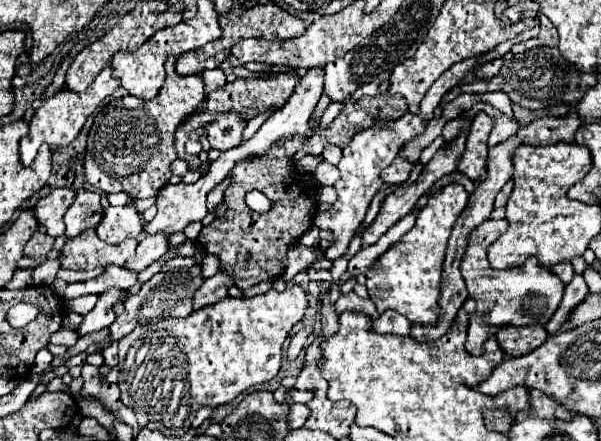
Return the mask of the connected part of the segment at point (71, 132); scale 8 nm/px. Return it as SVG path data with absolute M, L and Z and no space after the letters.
M106 66L106 68L102 68L102 72L94 78L94 82L88 86L86 92L80 94L80 92L62 88L62 90L56 92L54 96L46 98L44 104L34 112L34 116L32 116L32 120L30 120L30 132L28 132L28 134L30 134L28 138L32 138L32 140L28 140L30 144L28 144L28 142L24 144L24 138L20 140L20 160L22 160L22 164L24 164L24 166L30 166L30 164L32 164L32 160L34 160L34 156L36 156L36 152L38 152L38 148L40 148L42 142L50 144L52 150L56 150L56 148L60 148L60 146L68 146L68 144L78 136L78 132L82 130L86 118L94 112L94 108L96 108L106 96L110 96L118 86L120 86L120 80L114 78L114 76L112 76L112 68Z

